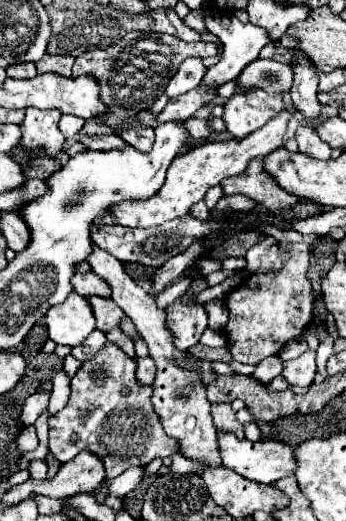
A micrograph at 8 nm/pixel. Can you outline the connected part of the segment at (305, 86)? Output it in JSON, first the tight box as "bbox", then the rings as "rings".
{"bbox":[289,50,321,120],"rings":[[[297,50],[297,58],[299,62],[293,64],[293,72],[295,72],[295,82],[293,88],[289,92],[291,100],[295,102],[297,110],[307,118],[307,120],[319,120],[321,116],[321,104],[317,100],[317,76],[313,72],[313,64],[307,60],[307,56],[301,54],[301,50]]]}

